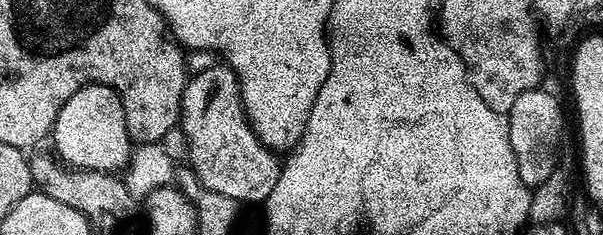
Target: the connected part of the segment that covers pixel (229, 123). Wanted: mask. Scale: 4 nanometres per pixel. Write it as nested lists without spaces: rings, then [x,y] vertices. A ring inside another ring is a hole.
[[[227,65],[219,66],[208,67],[197,75],[195,72],[182,93],[178,127],[184,131],[186,159],[206,189],[232,197],[240,205],[260,205],[278,185],[282,163],[276,160],[277,152],[271,151],[249,125],[240,99],[239,79]]]

